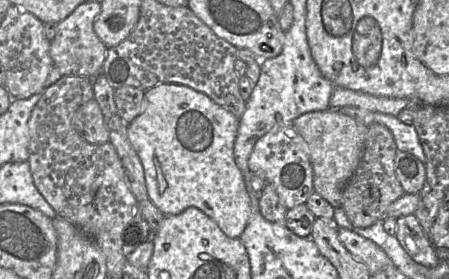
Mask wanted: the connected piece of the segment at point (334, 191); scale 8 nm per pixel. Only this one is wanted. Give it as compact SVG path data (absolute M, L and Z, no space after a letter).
M338 109L305 113L296 118L292 125L309 147L315 192L334 208L341 208L343 189L360 163L368 127L341 114Z

